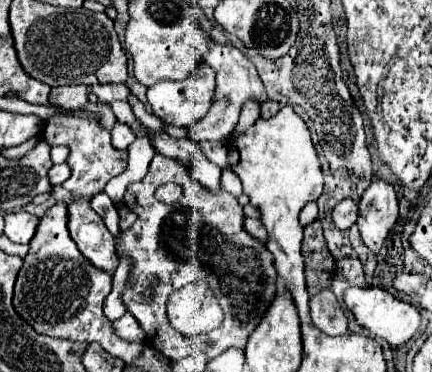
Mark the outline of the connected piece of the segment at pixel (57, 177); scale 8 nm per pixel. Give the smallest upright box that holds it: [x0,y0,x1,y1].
[48,164,70,186]

